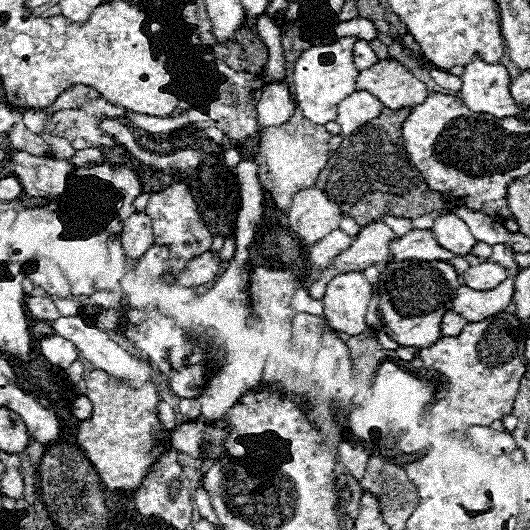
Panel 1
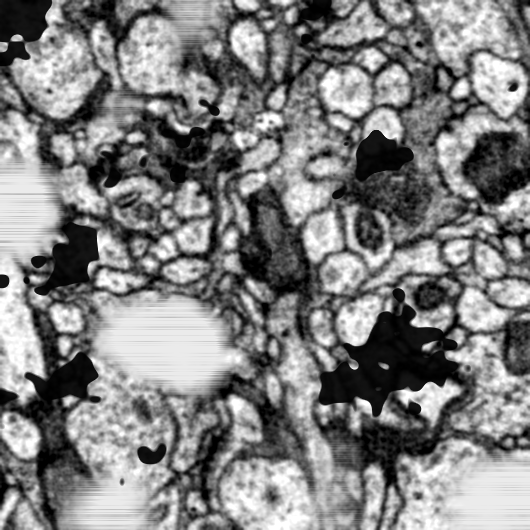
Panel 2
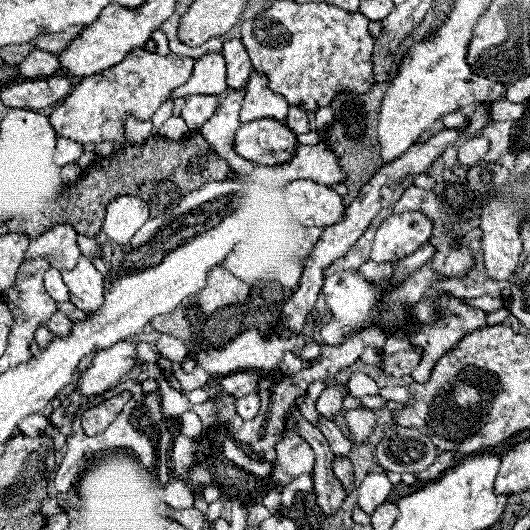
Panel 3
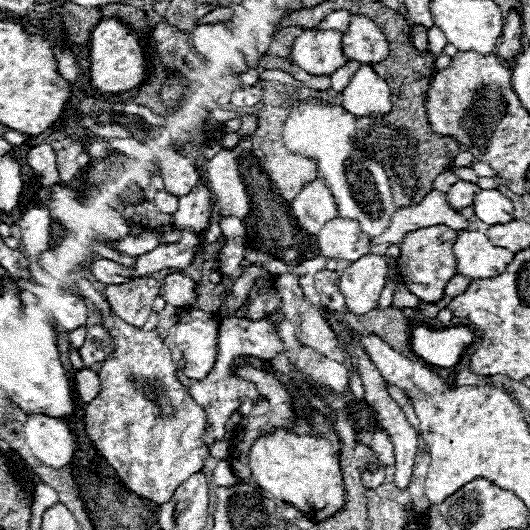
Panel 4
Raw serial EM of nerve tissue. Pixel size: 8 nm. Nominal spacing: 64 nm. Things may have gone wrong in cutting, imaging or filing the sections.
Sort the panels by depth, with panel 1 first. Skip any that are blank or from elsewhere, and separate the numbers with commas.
1, 2, 4, 3

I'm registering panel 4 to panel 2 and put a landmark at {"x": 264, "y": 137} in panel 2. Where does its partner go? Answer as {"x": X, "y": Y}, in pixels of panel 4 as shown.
{"x": 248, "y": 110}

